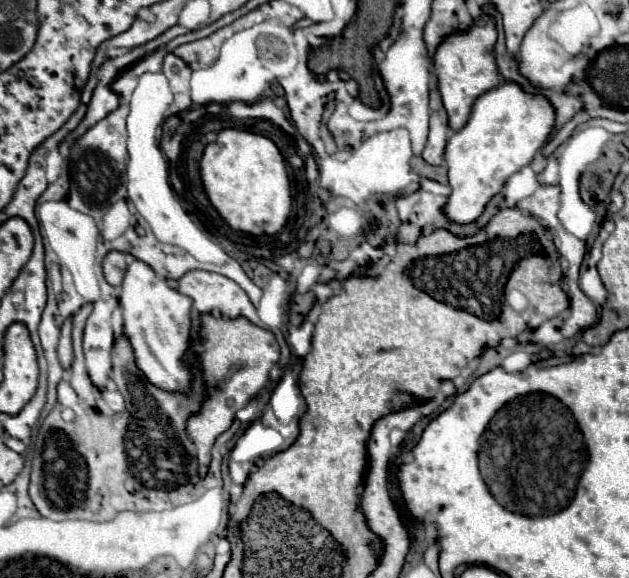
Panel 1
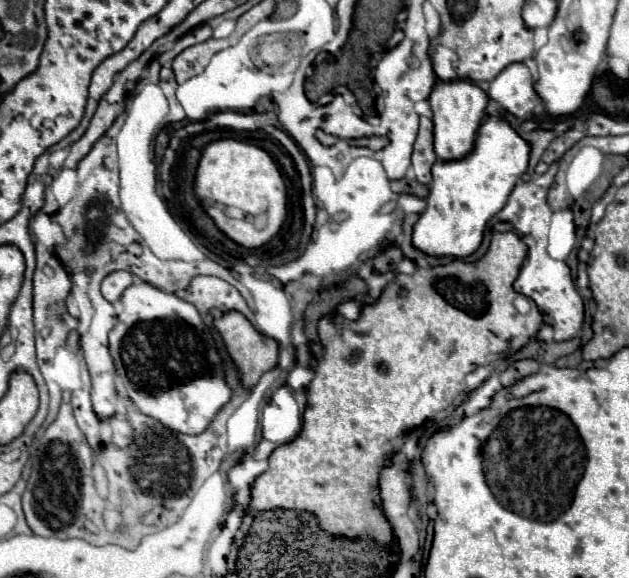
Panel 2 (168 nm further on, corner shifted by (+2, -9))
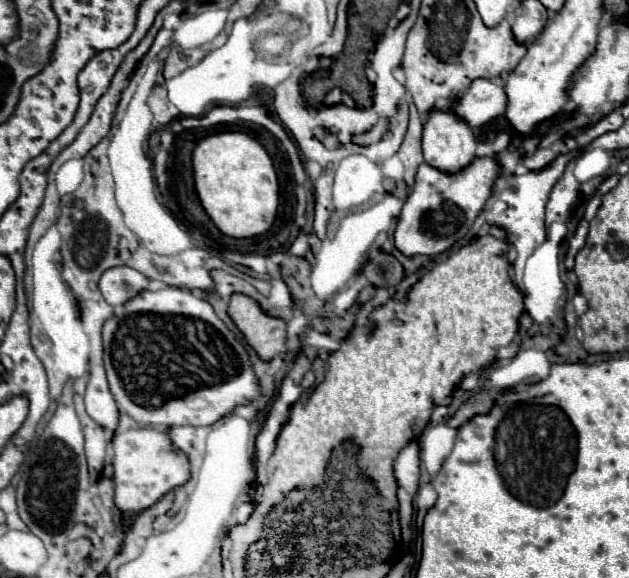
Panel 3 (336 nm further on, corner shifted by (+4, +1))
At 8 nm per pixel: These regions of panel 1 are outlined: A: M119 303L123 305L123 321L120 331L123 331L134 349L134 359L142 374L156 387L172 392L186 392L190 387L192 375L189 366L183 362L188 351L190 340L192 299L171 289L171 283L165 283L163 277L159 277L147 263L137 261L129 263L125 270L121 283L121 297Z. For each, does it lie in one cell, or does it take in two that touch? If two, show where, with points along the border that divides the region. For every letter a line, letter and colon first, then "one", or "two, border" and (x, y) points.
A: one

